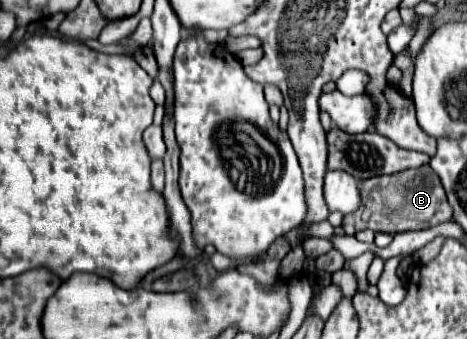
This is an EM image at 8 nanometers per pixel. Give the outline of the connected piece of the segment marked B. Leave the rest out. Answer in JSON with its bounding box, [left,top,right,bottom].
[343,166,451,234]

